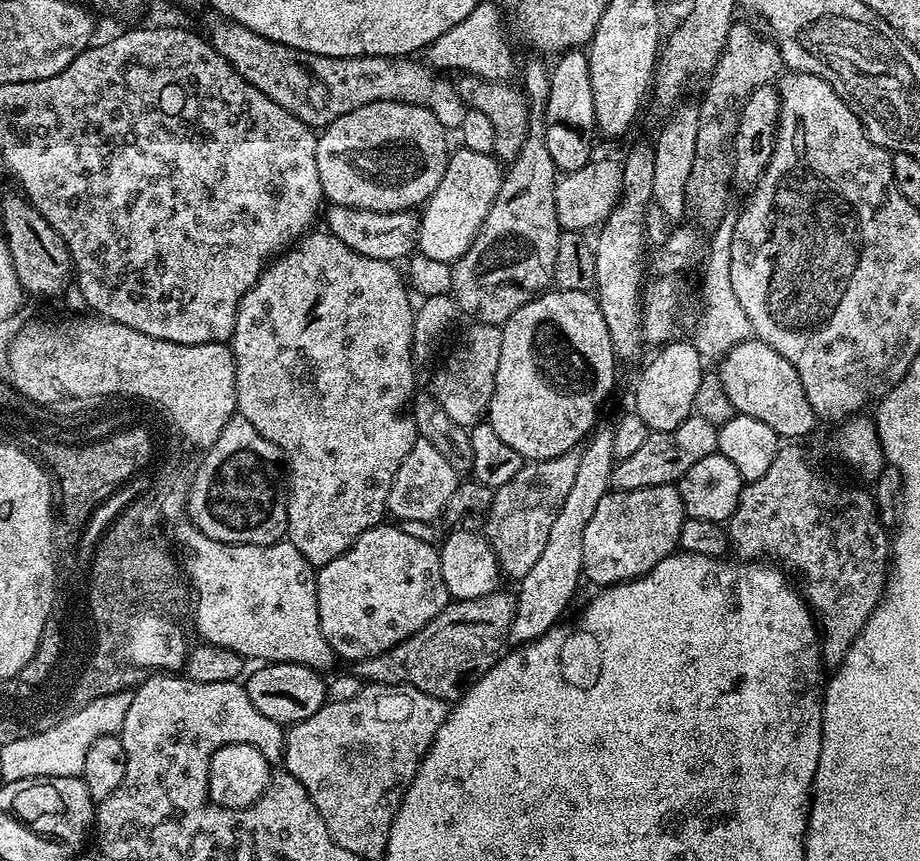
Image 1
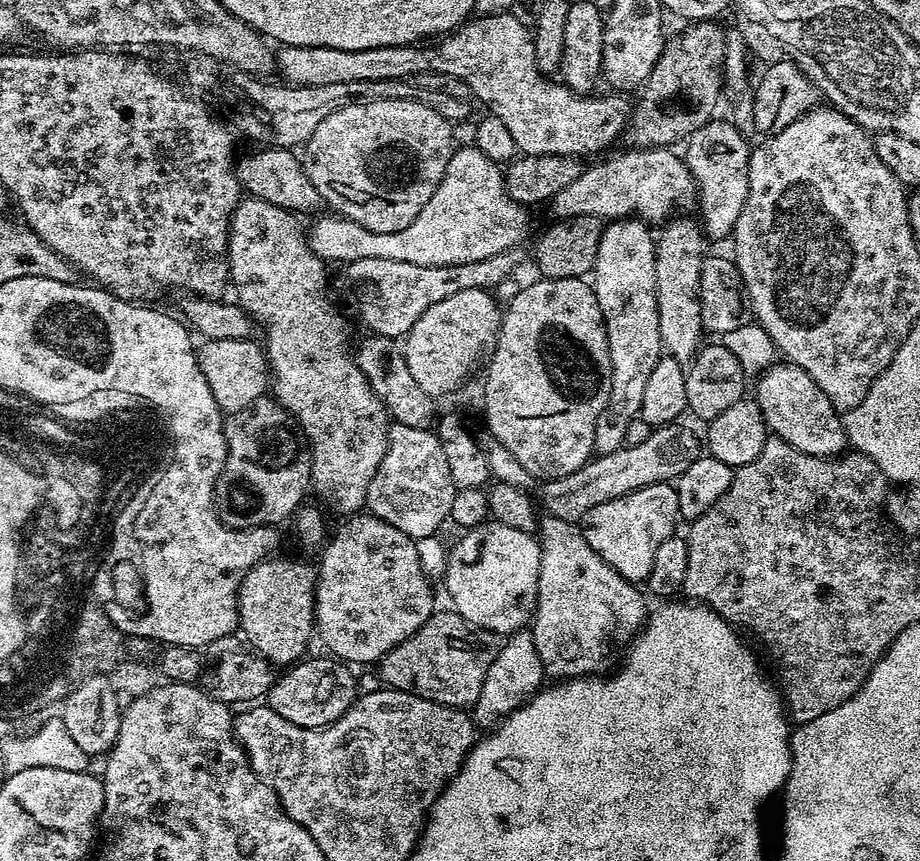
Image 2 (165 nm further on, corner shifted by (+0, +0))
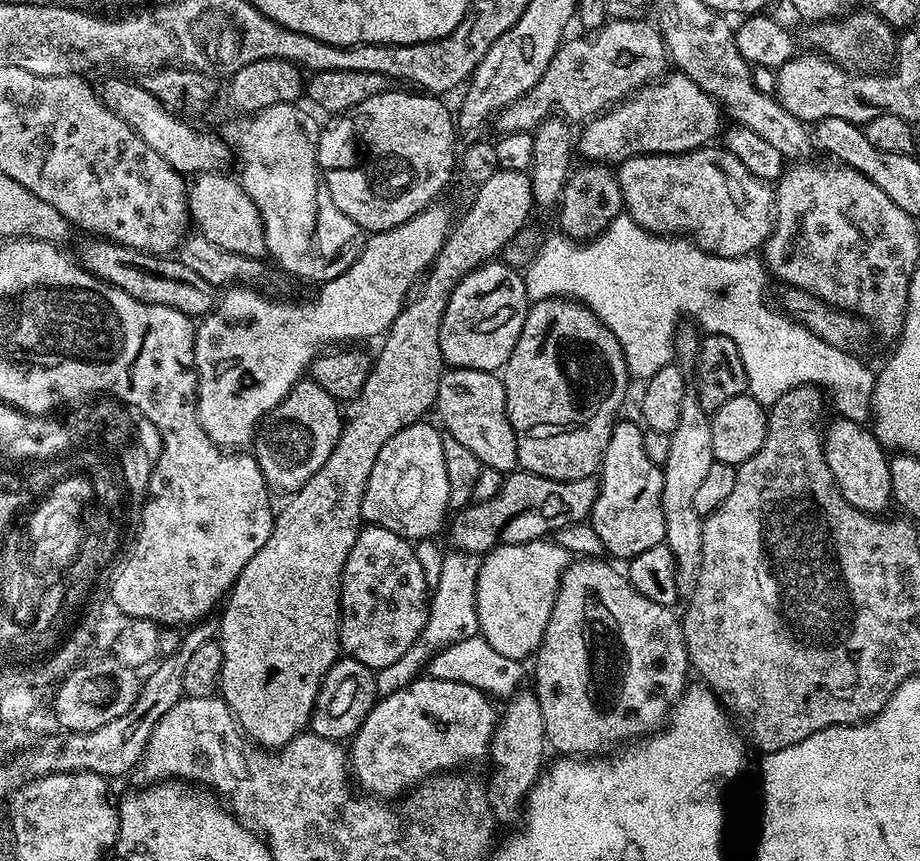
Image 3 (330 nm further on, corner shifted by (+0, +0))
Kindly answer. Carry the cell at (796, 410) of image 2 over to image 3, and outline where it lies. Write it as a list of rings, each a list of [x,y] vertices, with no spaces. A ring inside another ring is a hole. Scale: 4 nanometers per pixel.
[[[836,418],[823,429],[824,457],[826,466],[830,466],[830,474],[834,474],[840,493],[860,512],[884,514],[892,500],[890,486],[890,456],[883,444],[876,440],[876,433],[871,427]]]

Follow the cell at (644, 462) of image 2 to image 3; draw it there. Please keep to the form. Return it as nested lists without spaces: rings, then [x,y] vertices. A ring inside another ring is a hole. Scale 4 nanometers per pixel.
[[[523,470],[509,471],[502,490],[494,498],[469,503],[452,524],[453,549],[487,554],[498,544],[525,544],[554,533],[567,524],[587,521],[598,498],[599,483],[593,477],[555,480]]]

